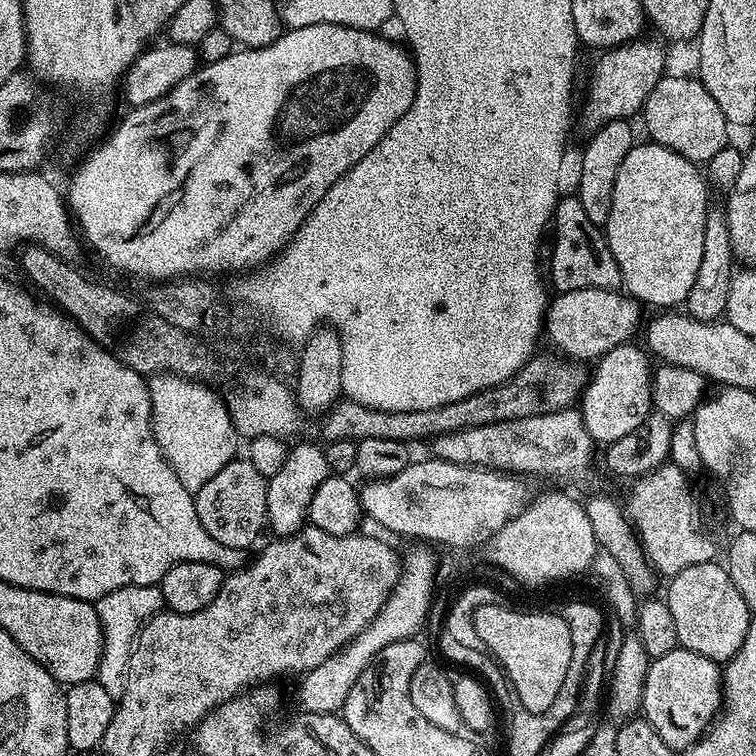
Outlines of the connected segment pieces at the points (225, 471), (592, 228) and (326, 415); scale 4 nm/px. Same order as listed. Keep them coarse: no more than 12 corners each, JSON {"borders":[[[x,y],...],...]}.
{"borders":[[[232,460],[194,493],[198,522],[222,546],[265,531],[267,479]],[[579,195],[557,199],[557,293],[621,287],[618,262]],[[539,356],[505,384],[430,410],[347,398],[319,417],[328,442],[413,442],[573,407],[580,362]]]}

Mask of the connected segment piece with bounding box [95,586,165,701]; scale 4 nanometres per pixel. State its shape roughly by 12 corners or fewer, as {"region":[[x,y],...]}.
{"region":[[126,586],[95,601],[104,635],[96,676],[114,701],[128,653],[165,607],[156,586]]}

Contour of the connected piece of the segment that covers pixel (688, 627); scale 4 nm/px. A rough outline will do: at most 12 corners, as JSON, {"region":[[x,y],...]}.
{"region":[[723,563],[667,581],[679,647],[727,662],[750,610]]}

